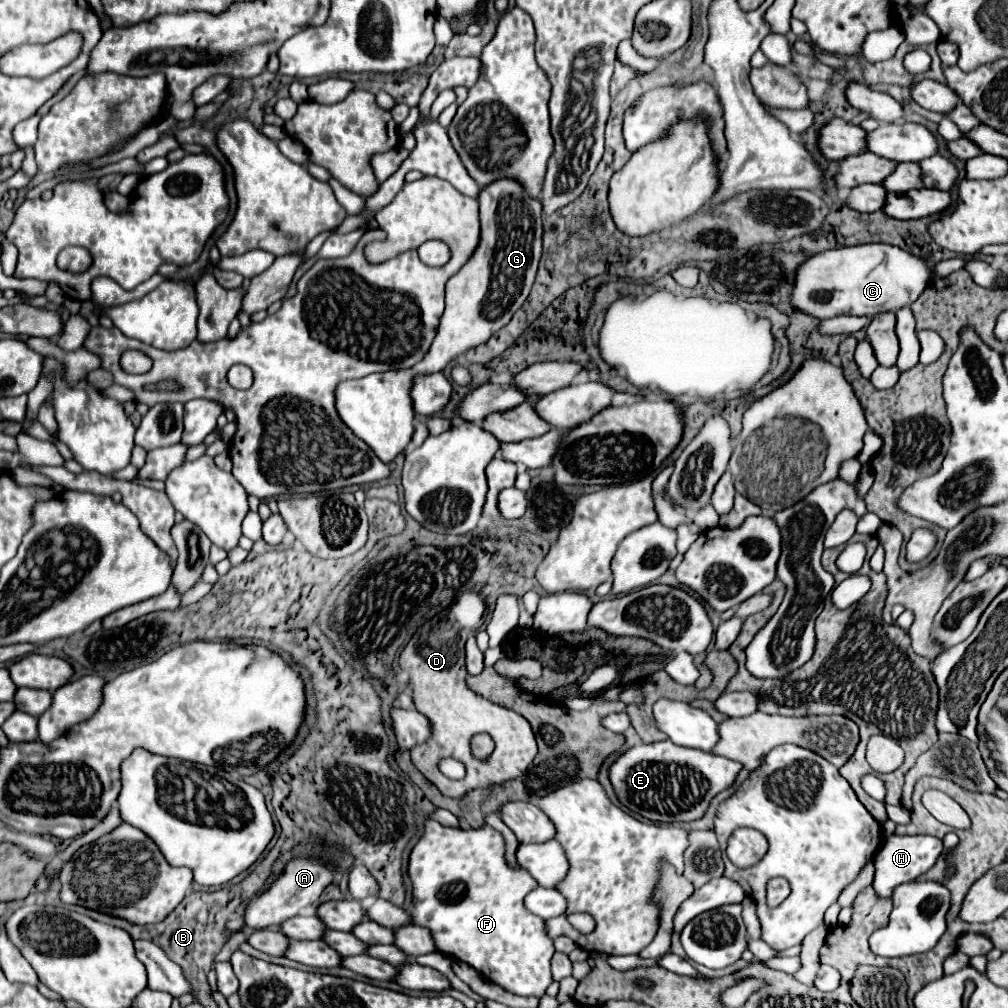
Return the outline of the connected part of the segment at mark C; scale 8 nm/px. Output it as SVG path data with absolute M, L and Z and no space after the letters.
M866 243L854 247L828 249L812 255L796 267L796 283L790 295L792 307L814 319L828 319L836 315L864 315L872 317L886 311L898 311L914 303L928 281L932 269L924 259L910 255L894 245Z

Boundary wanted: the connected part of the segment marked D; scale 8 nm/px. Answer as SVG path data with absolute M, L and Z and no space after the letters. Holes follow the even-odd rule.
M462 593L440 619L434 621L432 617L426 621L404 645L398 657L398 667L408 673L416 711L420 711L432 725L432 735L422 745L410 749L410 759L416 769L448 797L462 797L470 789L516 779L528 769L538 753L532 727L522 715L490 703L488 699L470 691L466 685L464 643L470 633L480 629L484 623L484 613L486 601L482 593ZM476 733L488 733L496 743L494 753L486 761L472 757L470 737ZM442 757L460 759L466 765L466 777L460 781L444 777L438 769L438 761Z

